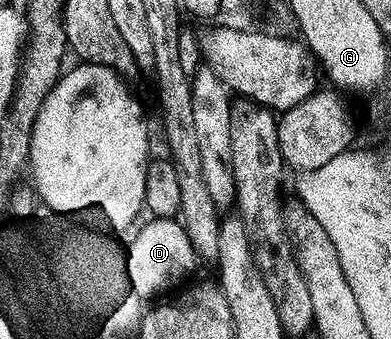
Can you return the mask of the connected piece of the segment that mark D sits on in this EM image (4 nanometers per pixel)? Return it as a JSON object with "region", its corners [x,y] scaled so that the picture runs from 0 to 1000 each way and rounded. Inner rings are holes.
{"region":[[[391,643],[381,655],[384,661],[366,664],[361,676],[353,670],[338,687],[340,711],[332,714],[330,732],[325,729],[320,802],[330,814],[343,876],[402,873],[409,861],[427,858],[440,838],[458,835],[501,785],[509,761],[509,743],[494,732],[463,655],[442,643]]]}

